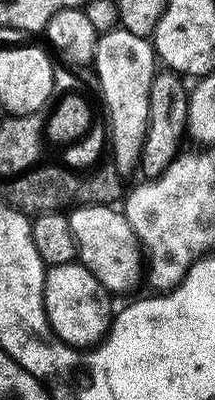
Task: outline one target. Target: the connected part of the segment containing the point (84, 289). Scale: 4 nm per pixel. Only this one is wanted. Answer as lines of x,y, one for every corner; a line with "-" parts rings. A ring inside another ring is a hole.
78,261
49,267
44,273
44,312
57,335
69,347
88,349
100,342
108,333
114,318
113,296

